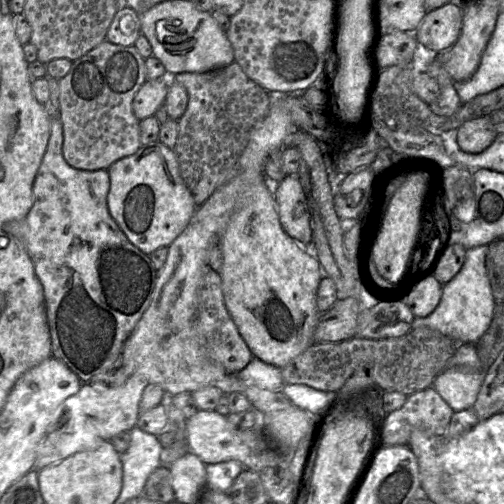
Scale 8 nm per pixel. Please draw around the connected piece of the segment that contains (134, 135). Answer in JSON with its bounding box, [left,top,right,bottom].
[59,40,146,171]

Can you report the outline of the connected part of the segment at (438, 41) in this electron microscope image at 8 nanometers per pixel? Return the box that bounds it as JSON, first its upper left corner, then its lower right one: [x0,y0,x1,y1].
[414,1,463,52]

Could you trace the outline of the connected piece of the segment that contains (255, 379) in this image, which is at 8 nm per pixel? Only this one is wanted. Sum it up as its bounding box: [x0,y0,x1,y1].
[237,357,284,391]

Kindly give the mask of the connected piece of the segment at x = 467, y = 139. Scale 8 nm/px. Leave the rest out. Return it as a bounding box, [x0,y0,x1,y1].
[456,115,498,154]

